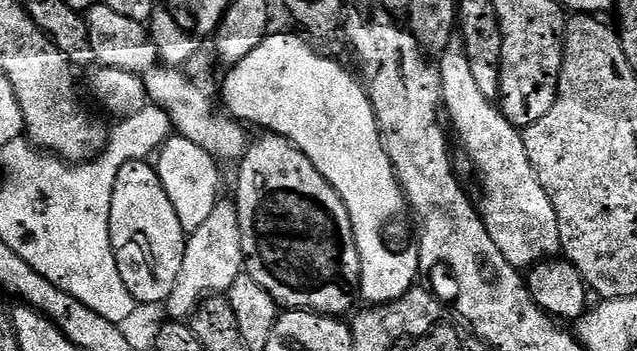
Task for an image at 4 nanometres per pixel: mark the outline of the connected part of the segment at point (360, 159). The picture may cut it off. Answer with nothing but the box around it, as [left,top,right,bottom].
[221,32,423,304]

